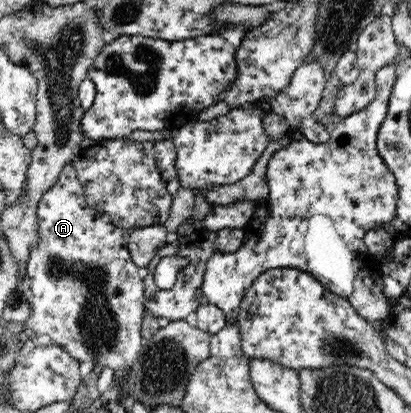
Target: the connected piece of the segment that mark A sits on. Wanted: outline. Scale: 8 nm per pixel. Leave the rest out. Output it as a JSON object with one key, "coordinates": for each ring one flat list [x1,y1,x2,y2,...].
{"coordinates":[[68,163,63,166,63,171,61,172,58,182,43,196,42,199,40,199,37,206,37,217,39,224,39,241,29,253,25,276,22,278,22,282,20,282,19,286,19,292,22,296,26,297,30,303,32,303,33,307,32,314,26,319,25,322,26,329,36,335,48,335,50,339,58,345,58,347,62,347,68,355,76,359,78,362,88,362,90,360,90,364,94,362,94,366,96,366,96,368,112,368,112,370,114,370,114,376,118,378,118,382,120,382,120,380,126,380,126,378,130,375,132,368,134,368,137,356,142,348,140,345,140,342,143,340,141,336,141,329,146,311,145,280,140,277,140,267,134,264,132,257,130,256,130,251,128,250,130,233,128,233,127,229,116,227,111,221,111,218,104,213,89,208,88,203,85,200,82,183,78,178,73,163]]}

